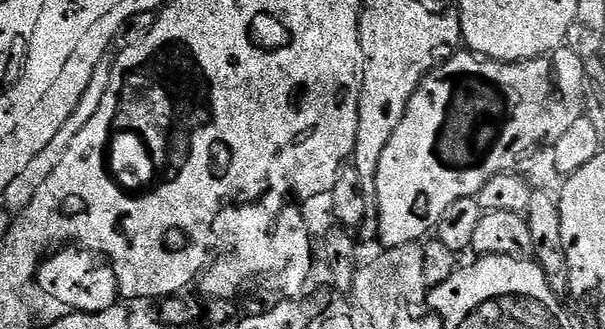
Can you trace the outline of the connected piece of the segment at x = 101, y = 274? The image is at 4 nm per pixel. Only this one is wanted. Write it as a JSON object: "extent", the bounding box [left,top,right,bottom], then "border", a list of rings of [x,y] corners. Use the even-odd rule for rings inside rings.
{"extent":[35,246,118,312],"border":[[[64,246],[53,251],[41,263],[35,283],[50,299],[65,304],[68,307],[65,309],[72,312],[101,312],[110,310],[110,306],[118,303],[116,275],[112,265],[97,253],[79,246]]]}

